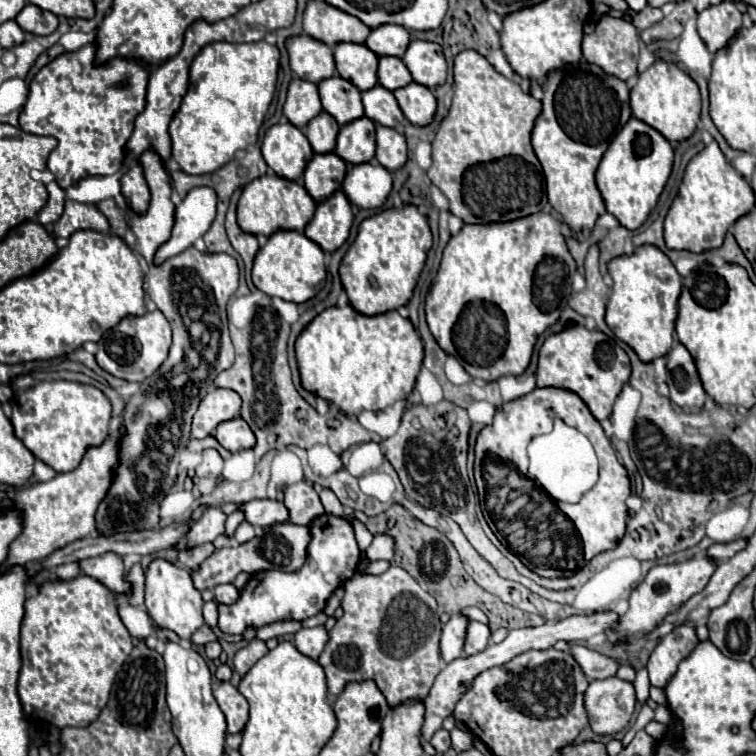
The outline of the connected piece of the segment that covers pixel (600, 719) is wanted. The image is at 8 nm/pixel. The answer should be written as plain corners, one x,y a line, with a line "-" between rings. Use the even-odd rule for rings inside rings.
617,677
591,681
583,693
589,727
595,735
615,735
629,723
635,709
635,689

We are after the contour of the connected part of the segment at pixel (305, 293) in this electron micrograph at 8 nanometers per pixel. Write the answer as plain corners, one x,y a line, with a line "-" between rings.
279,229
269,235
267,243
255,255
253,283
267,295
281,297
293,303
303,303
311,299
325,283
325,253
315,241
307,239
305,233

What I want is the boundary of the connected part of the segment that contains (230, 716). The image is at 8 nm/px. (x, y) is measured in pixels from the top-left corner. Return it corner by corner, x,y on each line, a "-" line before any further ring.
219,683
213,689
213,695
225,715
227,733
241,733
249,719
249,703
247,699
233,687
231,683

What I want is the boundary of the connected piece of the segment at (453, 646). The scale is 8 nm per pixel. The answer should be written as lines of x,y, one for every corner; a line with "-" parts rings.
461,613
451,615
449,623
443,625
443,635
441,635
441,655
447,663
453,659
461,657
463,653
463,643
465,643
465,631
467,631
469,619

